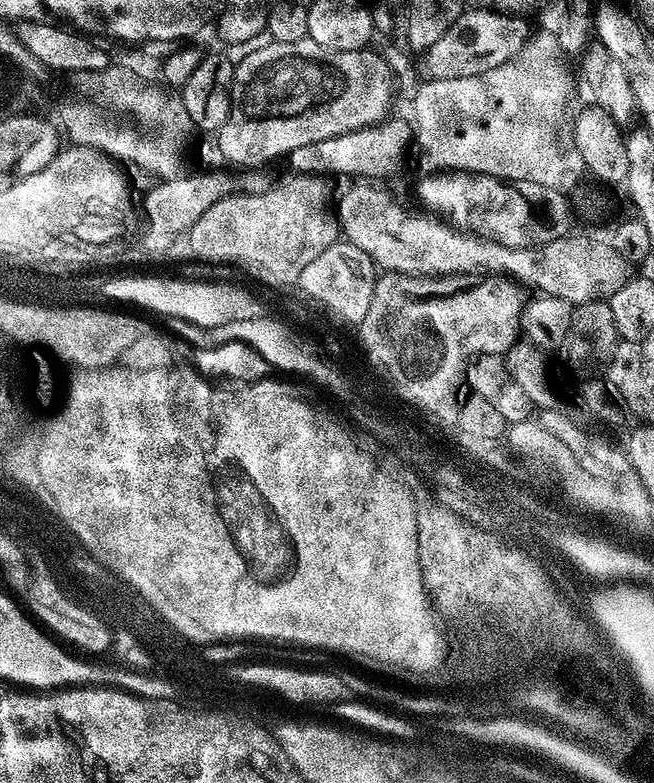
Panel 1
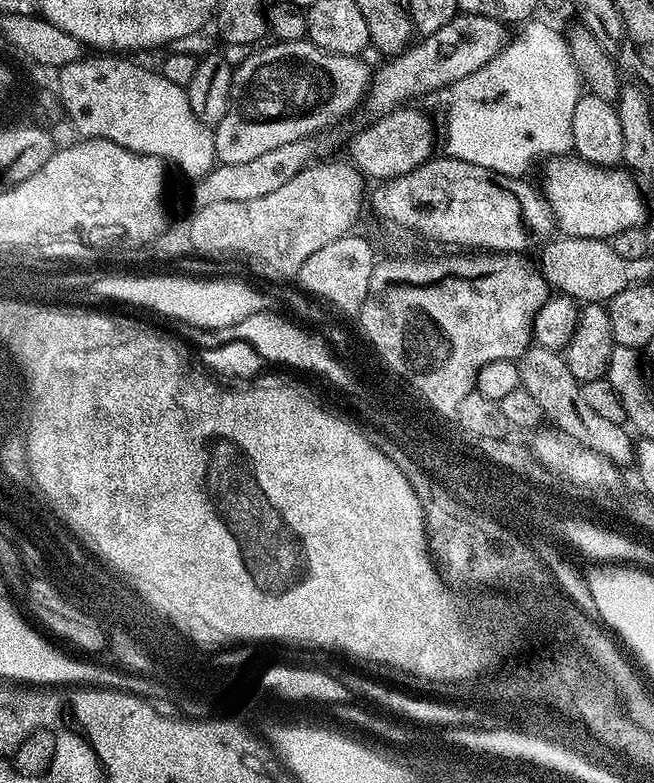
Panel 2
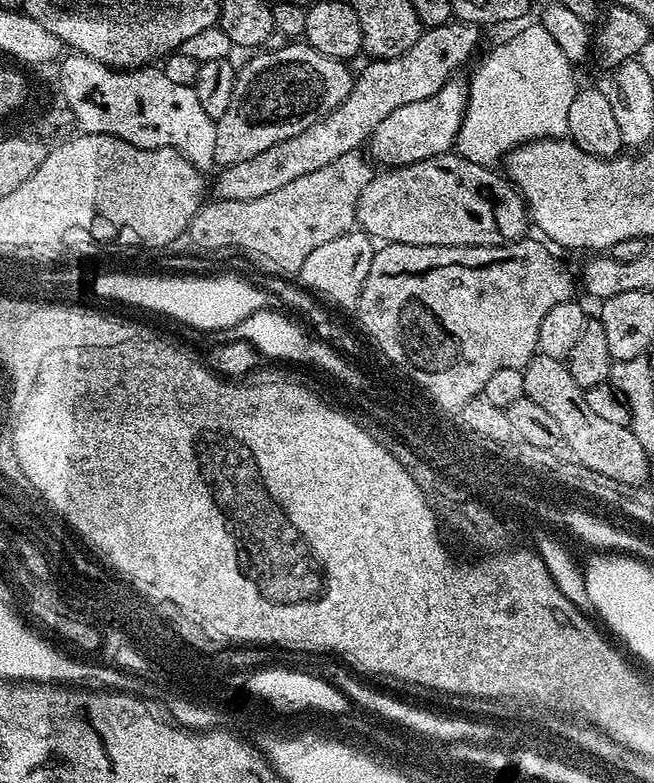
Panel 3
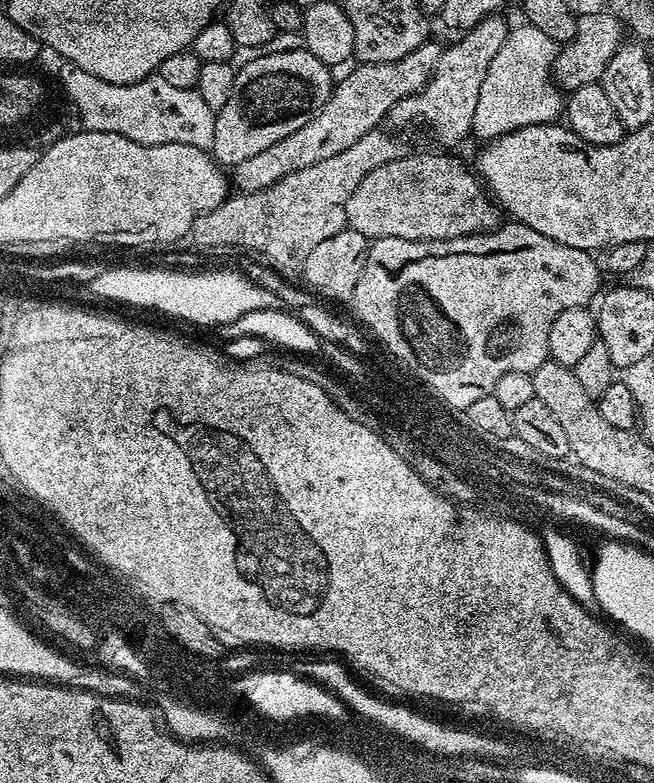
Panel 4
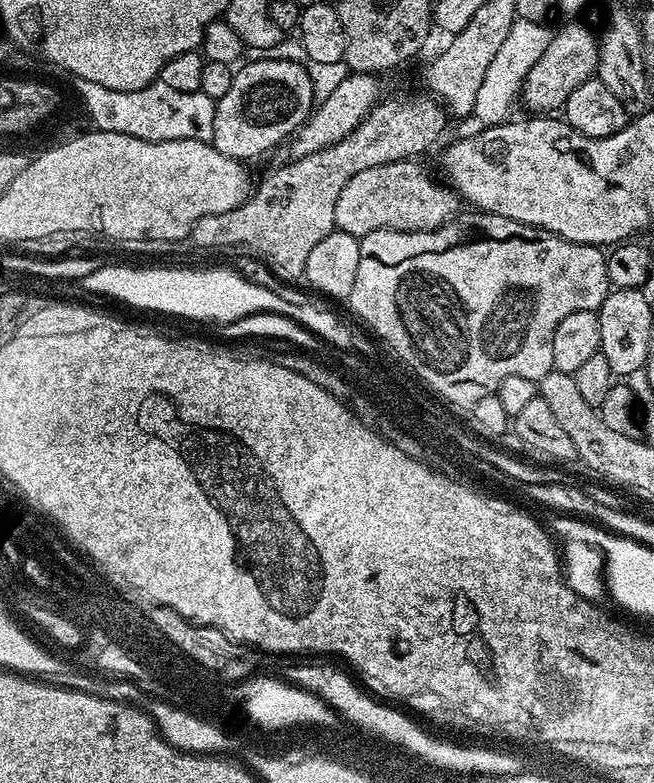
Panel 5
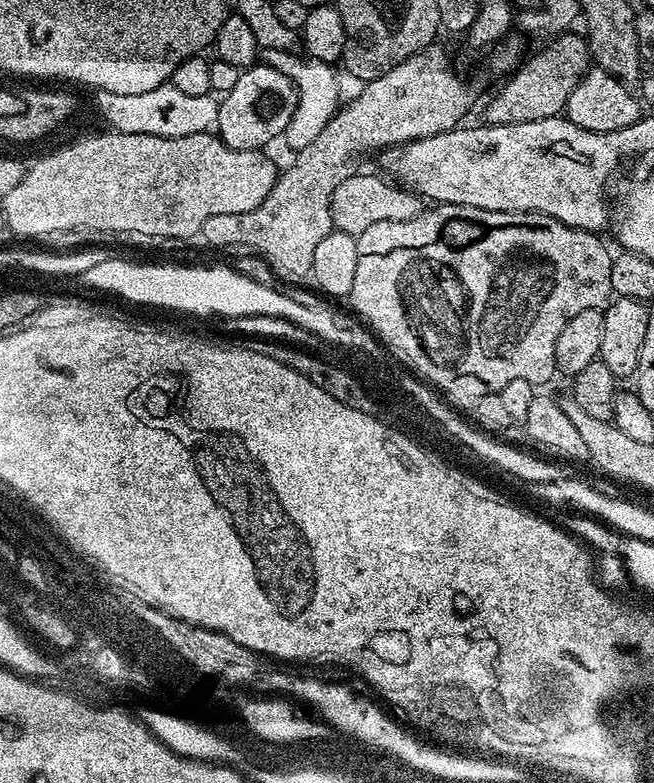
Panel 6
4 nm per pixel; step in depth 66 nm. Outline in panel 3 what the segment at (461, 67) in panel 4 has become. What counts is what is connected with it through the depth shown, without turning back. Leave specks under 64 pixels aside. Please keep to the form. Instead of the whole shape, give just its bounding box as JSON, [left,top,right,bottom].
[366,78,468,169]

